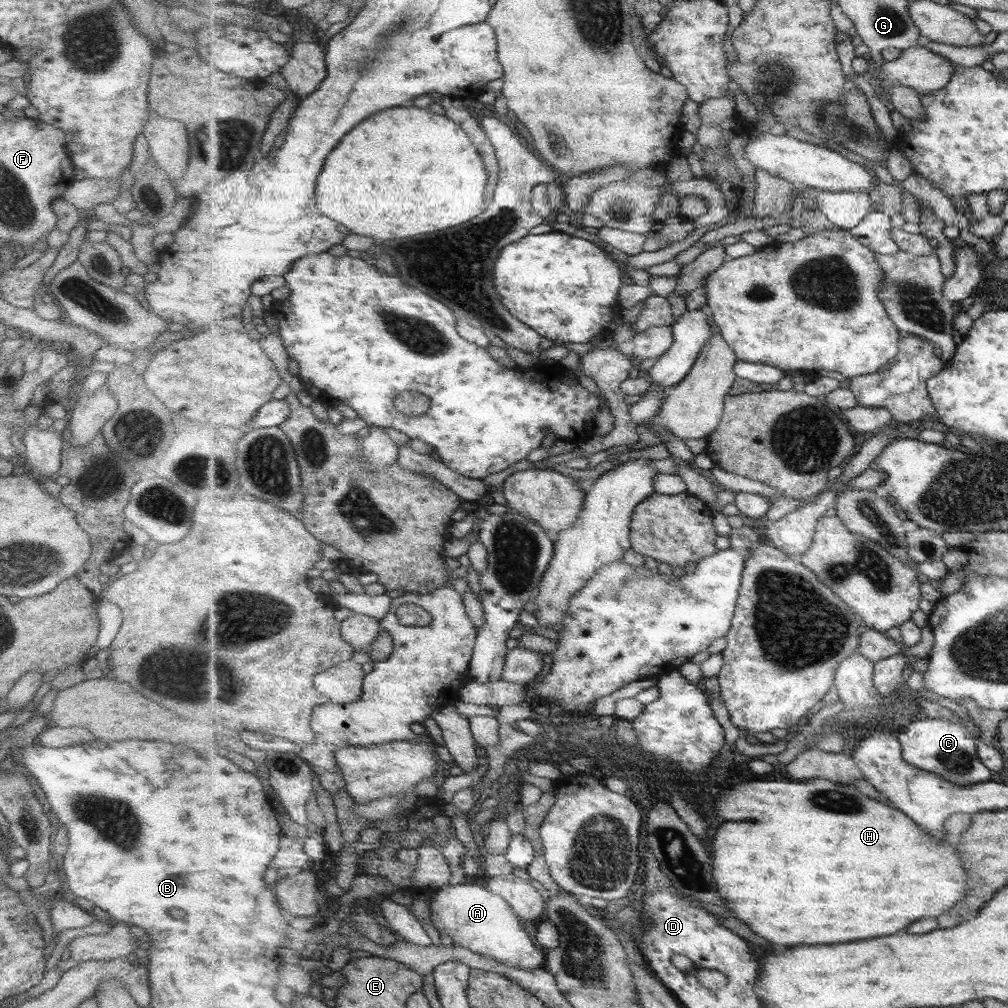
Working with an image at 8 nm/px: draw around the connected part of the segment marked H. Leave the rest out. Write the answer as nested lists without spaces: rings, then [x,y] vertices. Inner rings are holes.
[[[817,778],[809,782],[783,782],[783,780],[771,780],[771,782],[751,782],[751,784],[739,784],[733,790],[723,792],[723,796],[713,806],[715,814],[725,820],[754,820],[751,822],[727,822],[721,826],[721,830],[713,836],[713,860],[715,860],[715,878],[719,880],[723,898],[729,900],[731,910],[735,908],[735,914],[747,922],[757,934],[767,938],[775,944],[839,944],[839,942],[857,942],[867,938],[879,938],[879,936],[893,936],[899,930],[911,926],[913,922],[919,922],[923,918],[938,918],[945,912],[957,906],[967,896],[967,884],[969,876],[963,866],[961,854],[957,852],[955,844],[957,838],[947,838],[947,842],[933,840],[917,822],[913,822],[901,809],[891,808],[887,804],[881,804],[875,798],[865,796],[863,792],[855,790],[853,785],[835,783],[830,779]]]

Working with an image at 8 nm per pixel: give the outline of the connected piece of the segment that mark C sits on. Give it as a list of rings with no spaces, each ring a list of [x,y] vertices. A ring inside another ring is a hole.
[[[928,718],[912,721],[895,735],[902,742],[903,758],[919,770],[939,774],[949,782],[957,783],[957,786],[973,786],[996,779],[995,774],[979,757],[977,745],[979,740],[957,720]]]

